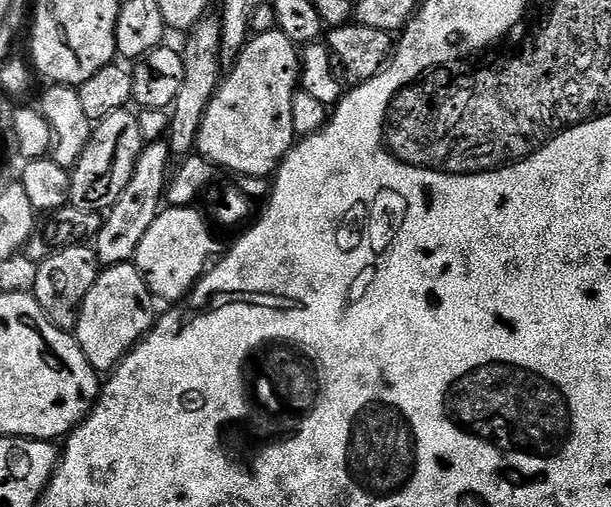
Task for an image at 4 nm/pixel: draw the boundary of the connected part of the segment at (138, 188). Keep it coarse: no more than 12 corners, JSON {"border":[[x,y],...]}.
{"border":[[143,148],[92,241],[99,266],[128,265],[163,208],[172,154]]}

